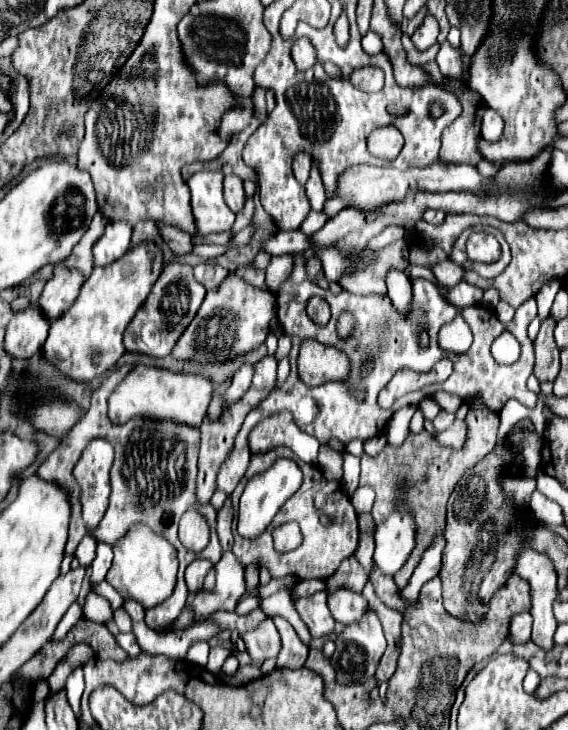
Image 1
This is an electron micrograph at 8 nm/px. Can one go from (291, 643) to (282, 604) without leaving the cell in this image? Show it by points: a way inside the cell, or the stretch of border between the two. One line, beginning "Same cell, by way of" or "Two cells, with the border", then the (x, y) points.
Two cells, with the border (272, 617), (282, 616), (284, 619), (287, 619), (290, 625), (298, 632), (300, 639), (308, 646)

